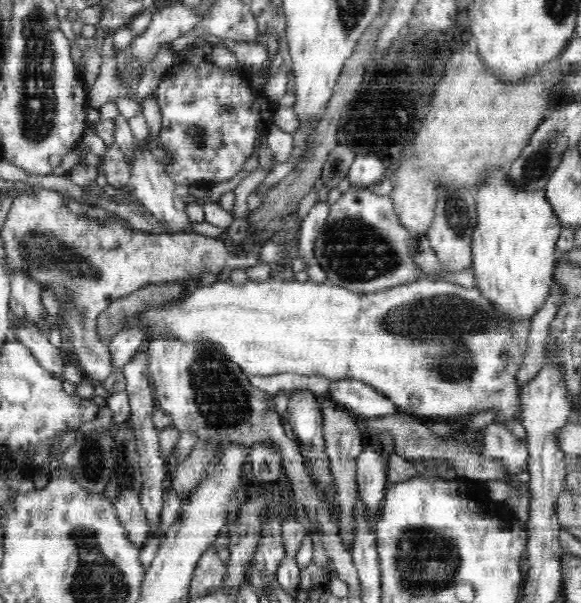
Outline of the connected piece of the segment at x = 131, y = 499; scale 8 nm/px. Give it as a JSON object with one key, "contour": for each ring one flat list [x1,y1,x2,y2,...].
{"contour":[[125,488,117,496,117,500,113,500,113,506,117,511,117,518,127,531,128,539,142,547,149,536,149,521,139,495,134,490]]}

